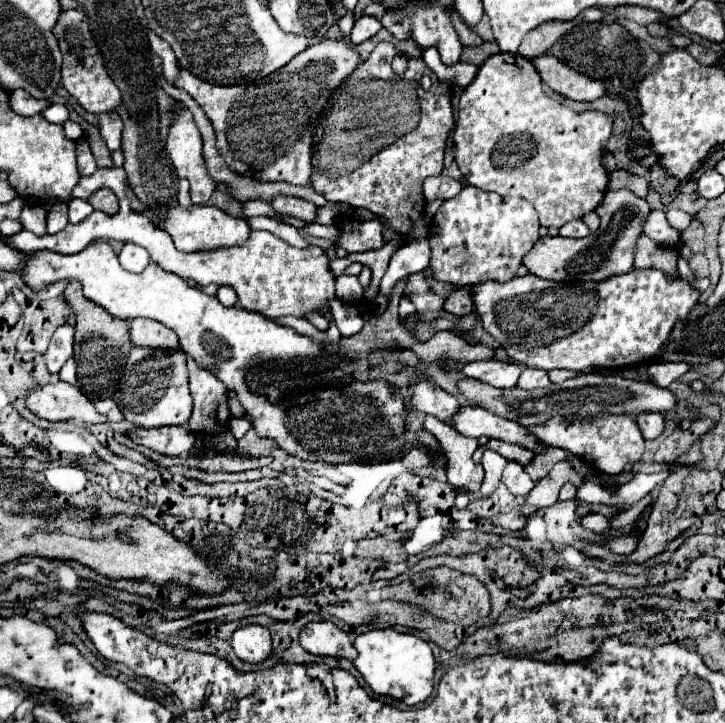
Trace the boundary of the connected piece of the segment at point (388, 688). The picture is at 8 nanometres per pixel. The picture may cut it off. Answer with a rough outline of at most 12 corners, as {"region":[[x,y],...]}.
{"region":[[389,628],[359,634],[353,664],[375,694],[409,706],[431,696],[425,640]]}

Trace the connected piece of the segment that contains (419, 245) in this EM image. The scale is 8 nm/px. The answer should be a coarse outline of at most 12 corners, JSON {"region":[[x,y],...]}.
{"region":[[427,236],[401,246],[389,260],[381,294],[397,280],[423,272],[431,252]]}

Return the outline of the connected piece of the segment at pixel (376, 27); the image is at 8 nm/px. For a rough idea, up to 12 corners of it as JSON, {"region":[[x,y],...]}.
{"region":[[377,18],[355,20],[349,38],[353,44],[369,40],[381,30]]}

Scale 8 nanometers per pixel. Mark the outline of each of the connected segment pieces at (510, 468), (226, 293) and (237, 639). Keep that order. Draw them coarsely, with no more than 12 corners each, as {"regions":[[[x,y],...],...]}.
{"regions":[[[507,462],[503,484],[515,496],[527,496],[535,486],[523,466]],[[221,286],[217,292],[219,302],[225,306],[237,304],[237,294],[229,286]],[[263,626],[233,634],[239,660],[259,664],[271,656],[271,634]]]}

